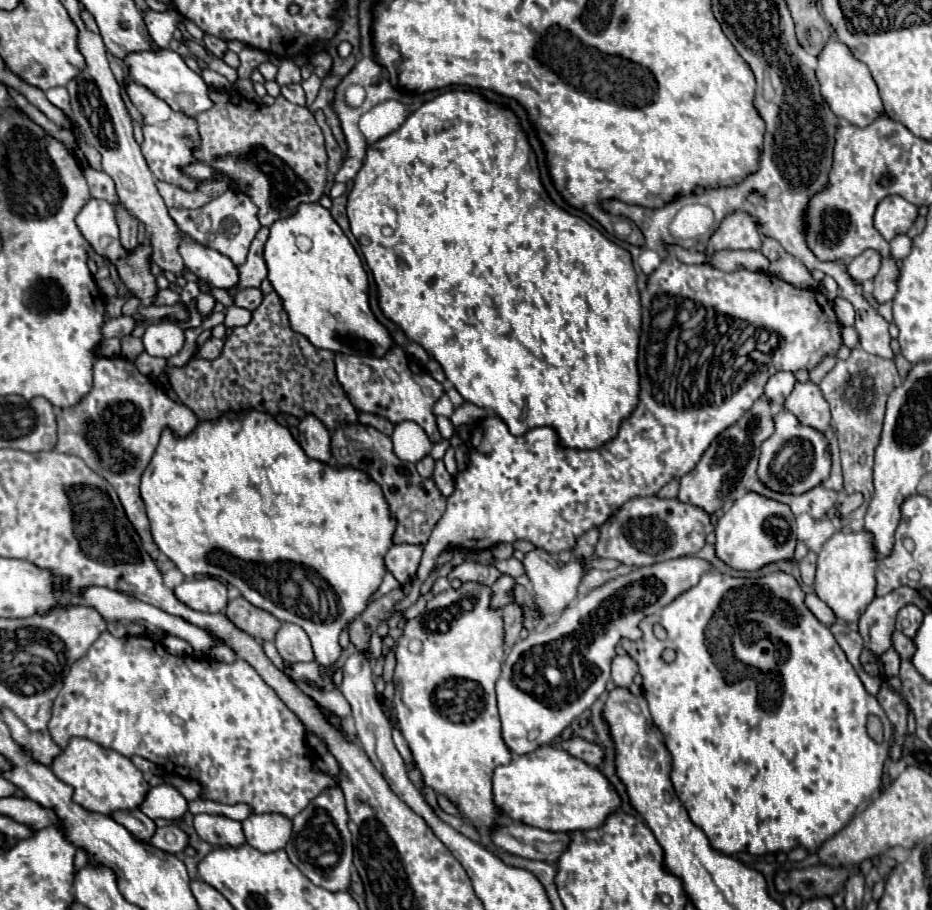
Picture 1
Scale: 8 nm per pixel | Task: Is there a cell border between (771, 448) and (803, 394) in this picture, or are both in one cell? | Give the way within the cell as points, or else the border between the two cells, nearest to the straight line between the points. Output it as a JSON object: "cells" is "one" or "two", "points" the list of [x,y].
{"cells":"two","points":[[782,409],[793,413],[800,423],[814,427],[814,429],[823,431],[826,434]]}

